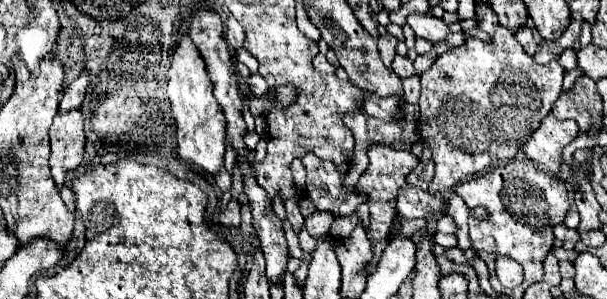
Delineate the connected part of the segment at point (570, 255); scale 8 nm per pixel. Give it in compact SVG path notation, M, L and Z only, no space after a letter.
M557 239L554 240L551 253L553 253L553 255L555 255L559 261L568 261L571 263L574 263L577 255L579 254L575 250L565 250L562 247L561 241Z

